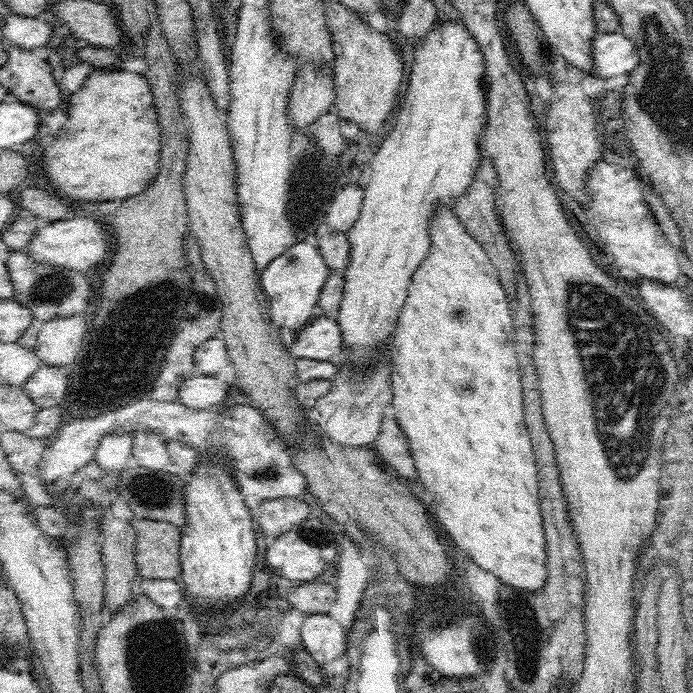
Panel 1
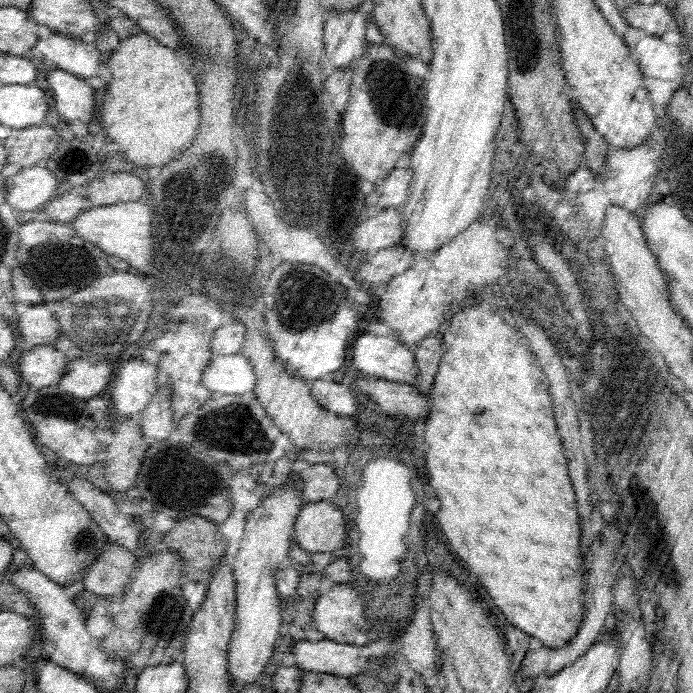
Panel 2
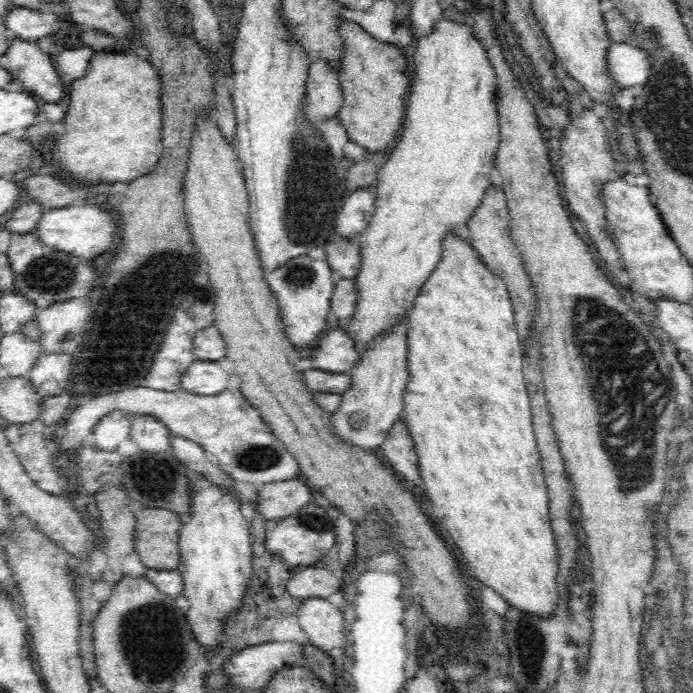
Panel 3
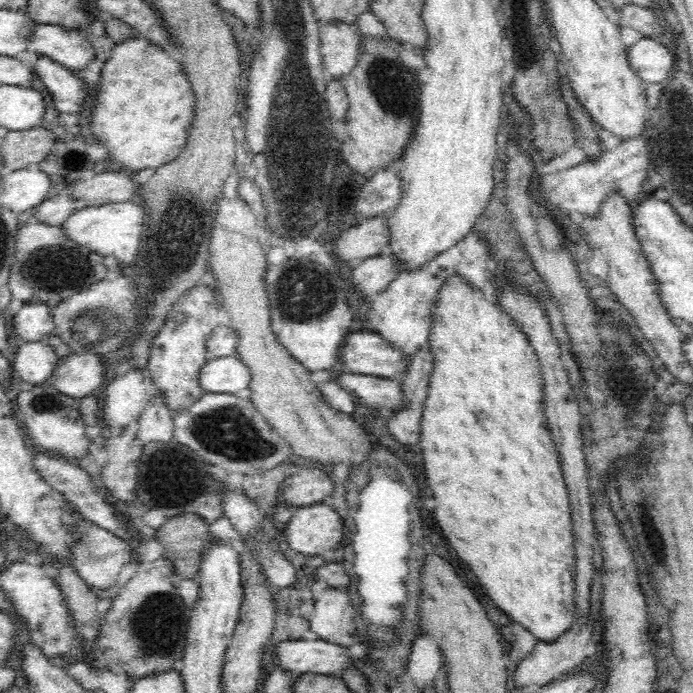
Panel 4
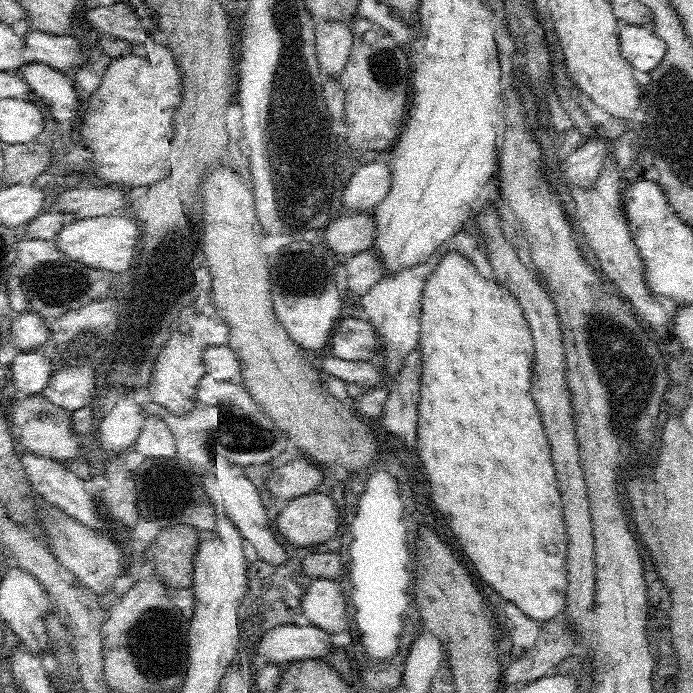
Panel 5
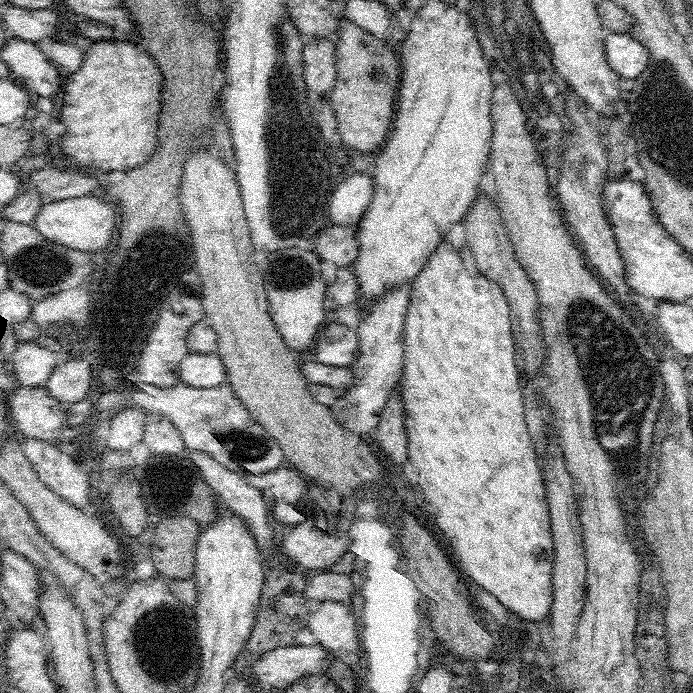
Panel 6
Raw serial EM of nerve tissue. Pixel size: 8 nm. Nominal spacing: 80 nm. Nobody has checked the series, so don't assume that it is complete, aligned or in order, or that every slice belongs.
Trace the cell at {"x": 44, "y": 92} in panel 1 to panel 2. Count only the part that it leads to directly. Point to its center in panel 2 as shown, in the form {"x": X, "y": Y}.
{"x": 75, "y": 99}

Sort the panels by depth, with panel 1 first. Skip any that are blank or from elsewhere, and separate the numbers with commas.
1, 3, 6, 5, 4, 2

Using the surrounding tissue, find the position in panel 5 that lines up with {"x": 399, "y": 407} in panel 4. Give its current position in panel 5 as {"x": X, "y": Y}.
{"x": 397, "y": 394}

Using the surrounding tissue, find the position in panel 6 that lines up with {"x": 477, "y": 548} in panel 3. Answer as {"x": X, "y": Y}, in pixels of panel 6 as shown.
{"x": 466, "y": 541}

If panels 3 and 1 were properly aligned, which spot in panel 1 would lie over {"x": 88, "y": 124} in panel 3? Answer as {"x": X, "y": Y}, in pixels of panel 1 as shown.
{"x": 93, "y": 137}

